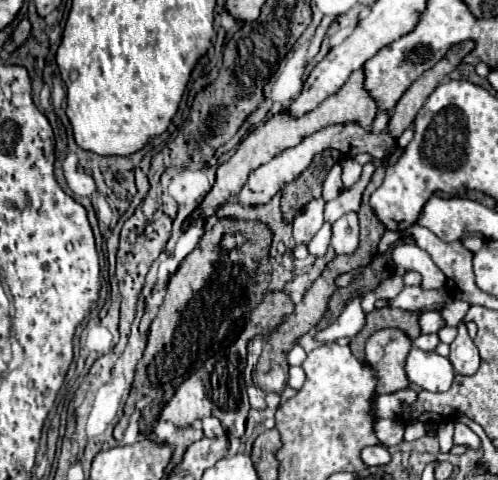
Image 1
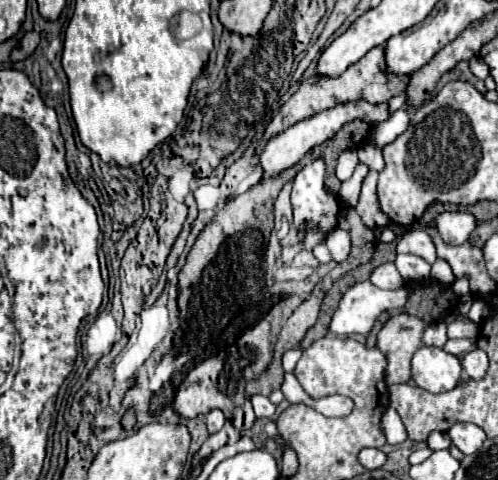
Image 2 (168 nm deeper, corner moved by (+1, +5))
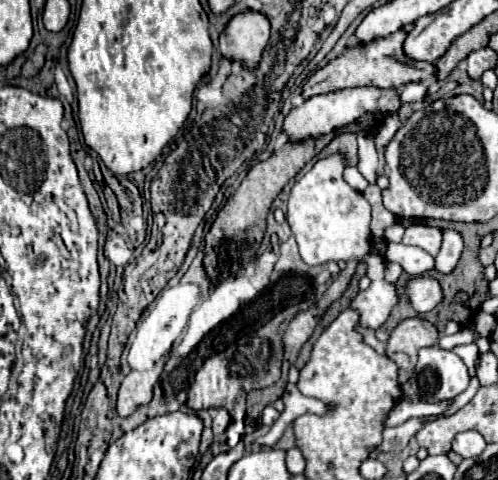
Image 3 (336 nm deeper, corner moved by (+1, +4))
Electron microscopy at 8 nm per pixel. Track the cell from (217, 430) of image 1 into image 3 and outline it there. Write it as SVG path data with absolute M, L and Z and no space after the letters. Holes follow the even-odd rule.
M219 408L219 410L215 410L215 414L213 414L213 434L215 434L215 438L219 438L223 432L225 432L225 428L229 426L229 414L227 414L227 410L225 408Z

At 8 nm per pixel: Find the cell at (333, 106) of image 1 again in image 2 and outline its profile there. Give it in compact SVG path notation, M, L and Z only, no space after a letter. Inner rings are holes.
M373 47L369 53L365 53L357 63L353 63L347 71L343 71L339 77L321 77L321 75L313 75L309 79L305 79L297 93L291 95L291 99L281 107L281 111L275 115L275 119L267 125L267 131L263 135L263 139L267 141L269 137L285 131L287 127L291 127L293 123L311 117L323 109L329 109L333 105L345 103L345 101L357 101L357 99L365 99L369 103L385 103L391 97L399 95L405 91L409 83L409 75L401 77L401 75L391 75L385 71L385 47Z

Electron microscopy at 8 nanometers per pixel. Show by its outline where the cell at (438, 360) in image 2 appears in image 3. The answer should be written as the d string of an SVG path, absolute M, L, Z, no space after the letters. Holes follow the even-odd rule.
M429 346L419 350L419 362L411 384L419 400L439 402L459 396L469 386L469 374L467 366L455 352Z

